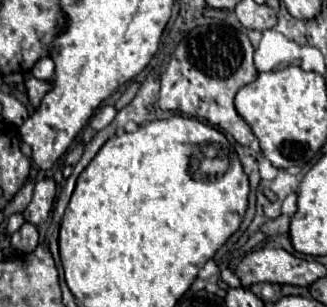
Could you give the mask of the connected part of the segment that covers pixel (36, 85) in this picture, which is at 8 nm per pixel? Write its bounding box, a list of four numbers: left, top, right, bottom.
[23,72,51,108]

